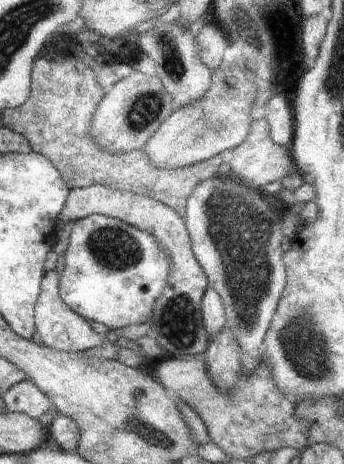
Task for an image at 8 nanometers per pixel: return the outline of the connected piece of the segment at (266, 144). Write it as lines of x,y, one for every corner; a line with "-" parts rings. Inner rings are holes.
255,117
254,121
251,122
251,132
249,132
247,140
244,140
243,144
237,148
232,149
229,156
233,158
233,160
229,160
229,166
231,166
229,172
233,172
236,179
241,180
245,186
255,188
255,190
276,180
283,180
289,174
299,174
297,166
291,158
290,150
271,140
269,124
264,117

